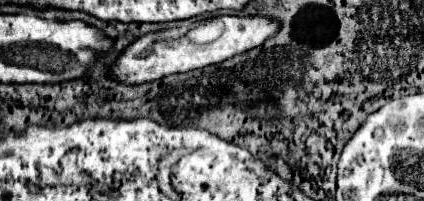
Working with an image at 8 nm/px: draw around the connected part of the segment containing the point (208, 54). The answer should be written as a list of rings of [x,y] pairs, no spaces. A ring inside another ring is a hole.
[[[224,16],[224,34],[210,42],[210,44],[196,44],[186,38],[188,28],[168,28],[168,30],[158,30],[150,32],[146,36],[140,36],[134,40],[118,58],[118,62],[112,68],[112,76],[120,82],[126,84],[142,84],[148,80],[158,80],[162,76],[174,74],[174,72],[188,72],[196,68],[204,68],[210,64],[224,62],[226,58],[232,58],[236,54],[242,54],[246,50],[252,50],[260,46],[268,36],[274,36],[280,30],[280,20],[272,16]]]

